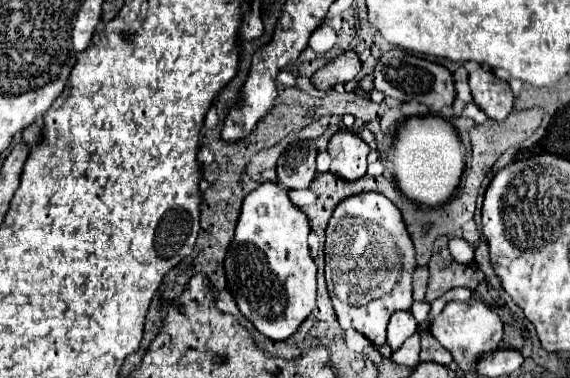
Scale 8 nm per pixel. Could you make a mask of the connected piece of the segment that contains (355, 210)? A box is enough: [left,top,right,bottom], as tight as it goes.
[326,192,416,346]

